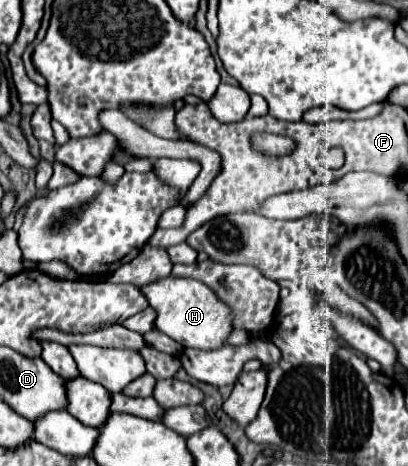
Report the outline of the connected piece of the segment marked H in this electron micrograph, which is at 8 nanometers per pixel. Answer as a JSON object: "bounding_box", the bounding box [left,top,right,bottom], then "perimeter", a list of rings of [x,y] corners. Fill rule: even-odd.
{"bounding_box":[139,276,231,350],"perimeter":[[[167,276],[165,280],[157,280],[153,284],[145,284],[139,288],[143,296],[147,296],[149,306],[157,312],[155,328],[185,348],[201,348],[215,350],[225,344],[225,338],[231,334],[231,310],[199,280],[193,278],[177,278]]]}

